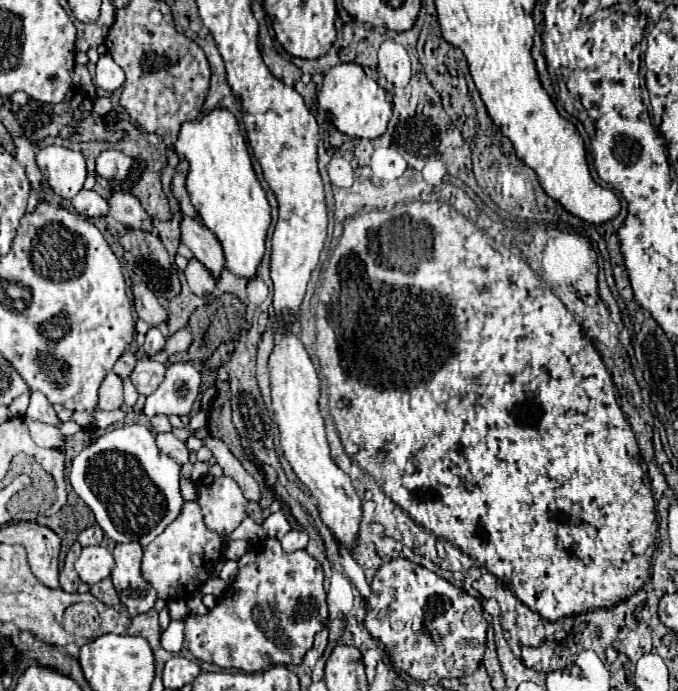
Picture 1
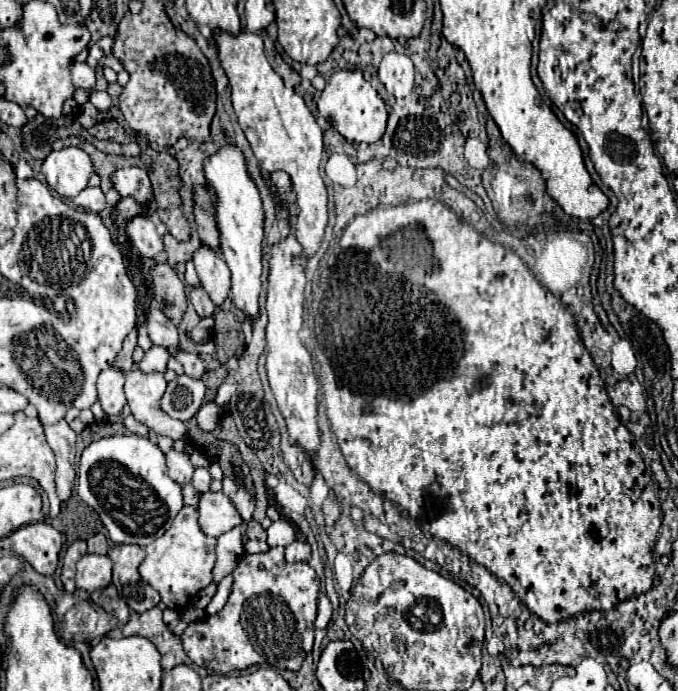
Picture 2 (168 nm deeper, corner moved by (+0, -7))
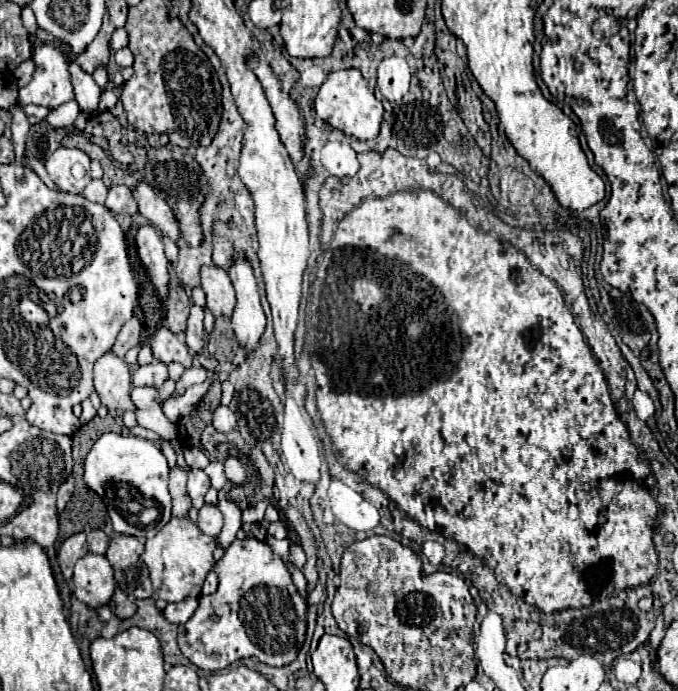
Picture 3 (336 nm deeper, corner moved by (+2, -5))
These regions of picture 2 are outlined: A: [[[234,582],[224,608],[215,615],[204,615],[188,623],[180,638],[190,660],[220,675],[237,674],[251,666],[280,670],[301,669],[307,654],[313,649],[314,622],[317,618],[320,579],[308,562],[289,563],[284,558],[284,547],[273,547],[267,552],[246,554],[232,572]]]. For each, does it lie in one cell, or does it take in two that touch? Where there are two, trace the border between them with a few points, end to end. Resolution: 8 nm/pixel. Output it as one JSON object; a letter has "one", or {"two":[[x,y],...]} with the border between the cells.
{"A":"one"}

